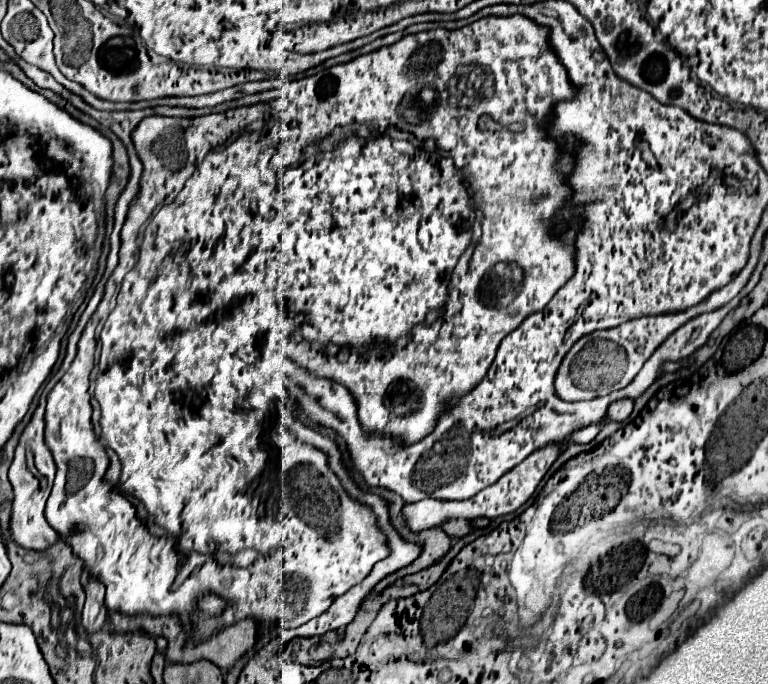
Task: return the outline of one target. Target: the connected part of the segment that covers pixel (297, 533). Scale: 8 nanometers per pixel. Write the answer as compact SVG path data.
M286 428L278 430L272 431L272 436L276 436L276 464L280 464L280 468L276 468L280 474L274 476L278 476L276 486L280 488L282 504L276 512L280 516L280 532L276 534L282 554L272 552L272 556L266 556L266 562L280 562L280 578L284 578L288 594L284 618L278 620L276 626L296 628L326 610L336 596L362 582L372 566L388 556L388 546L384 534L376 526L372 510L360 506L344 492L340 480L326 464L326 454L296 442Z

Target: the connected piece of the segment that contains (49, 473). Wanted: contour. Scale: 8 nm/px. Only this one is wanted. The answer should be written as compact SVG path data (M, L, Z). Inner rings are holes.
M22 430L12 466L8 470L8 480L14 490L12 526L10 526L14 542L22 548L32 548L32 550L48 548L56 540L56 534L52 532L52 528L46 526L44 520L44 506L54 482L54 460L44 444L44 430Z

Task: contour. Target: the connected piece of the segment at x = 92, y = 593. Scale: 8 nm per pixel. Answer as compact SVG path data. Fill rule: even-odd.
M90 580L86 586L86 604L82 610L82 628L86 636L92 636L92 632L100 632L104 628L108 610L104 606L104 584L98 580Z

